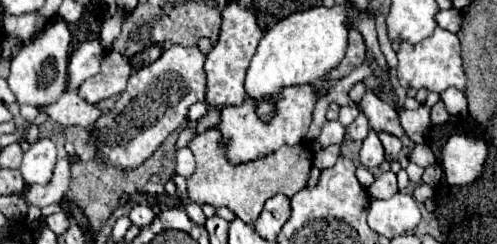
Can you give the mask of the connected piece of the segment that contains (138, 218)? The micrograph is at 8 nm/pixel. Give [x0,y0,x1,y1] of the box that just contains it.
[130,204,154,228]

